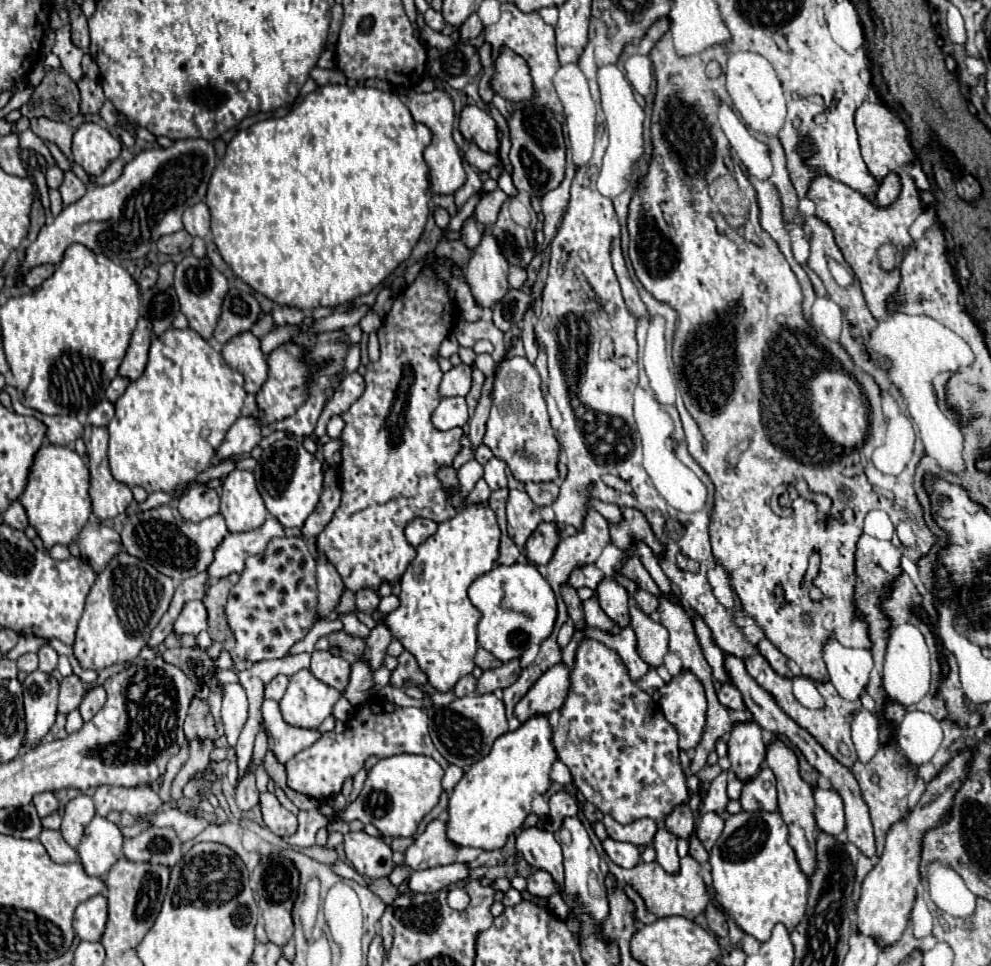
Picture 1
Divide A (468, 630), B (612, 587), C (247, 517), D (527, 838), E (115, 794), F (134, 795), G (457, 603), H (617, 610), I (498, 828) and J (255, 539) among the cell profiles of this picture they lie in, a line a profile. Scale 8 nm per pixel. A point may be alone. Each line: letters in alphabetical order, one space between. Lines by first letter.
A G
B H
C
D
E F
I
J

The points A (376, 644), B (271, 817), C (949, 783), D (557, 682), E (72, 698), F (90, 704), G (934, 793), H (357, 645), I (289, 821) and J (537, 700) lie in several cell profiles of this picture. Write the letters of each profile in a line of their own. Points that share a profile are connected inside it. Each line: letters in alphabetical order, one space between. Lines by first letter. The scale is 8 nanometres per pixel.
A
B I
C G
D J
E
F
H

